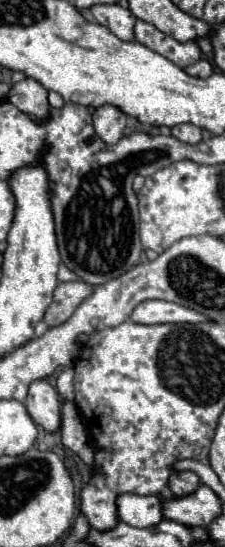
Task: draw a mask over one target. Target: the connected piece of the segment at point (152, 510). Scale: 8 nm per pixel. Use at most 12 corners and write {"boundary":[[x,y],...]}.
{"boundary":[[124,493],[116,513],[132,527],[162,521],[156,495]]}

